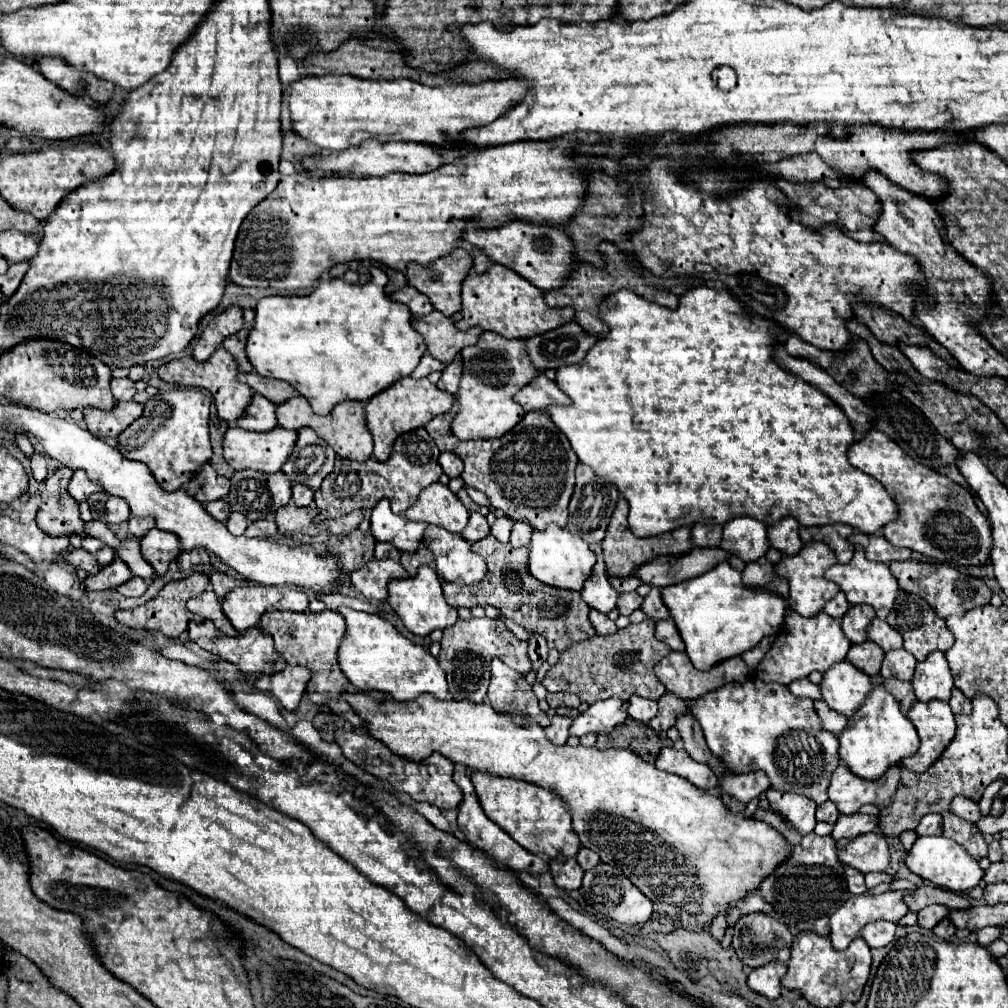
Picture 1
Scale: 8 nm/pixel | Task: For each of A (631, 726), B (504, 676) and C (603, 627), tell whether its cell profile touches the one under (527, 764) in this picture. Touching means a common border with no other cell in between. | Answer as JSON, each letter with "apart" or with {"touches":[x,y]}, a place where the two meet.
{"A":{"touches":[626,748]},"B":{"touches":[500,711]},"C":"apart"}

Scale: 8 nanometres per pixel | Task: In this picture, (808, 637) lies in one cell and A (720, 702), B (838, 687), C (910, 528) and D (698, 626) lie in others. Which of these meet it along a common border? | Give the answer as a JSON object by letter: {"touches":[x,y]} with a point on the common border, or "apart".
{"A":{"touches":[768,681]},"B":{"touches":[832,664]},"C":"apart","D":{"touches":[783,622]}}

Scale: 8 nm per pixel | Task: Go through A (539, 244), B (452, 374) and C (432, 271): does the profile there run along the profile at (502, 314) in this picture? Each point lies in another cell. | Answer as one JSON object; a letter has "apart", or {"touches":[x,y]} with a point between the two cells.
{"A":{"touches":[519,275]},"B":"apart","C":{"touches":[460,292]}}

